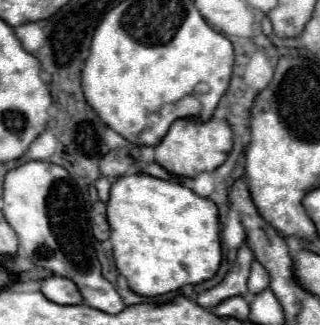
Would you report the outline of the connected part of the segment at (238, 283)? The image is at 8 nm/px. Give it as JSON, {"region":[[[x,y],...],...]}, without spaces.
{"region":[[[245,243],[245,245],[239,247],[235,265],[227,273],[227,277],[219,285],[215,285],[213,289],[199,293],[195,303],[205,307],[205,309],[211,309],[217,303],[221,303],[223,299],[229,299],[229,297],[235,297],[235,295],[247,295],[247,279],[249,279],[251,263],[253,263],[253,253]]]}

